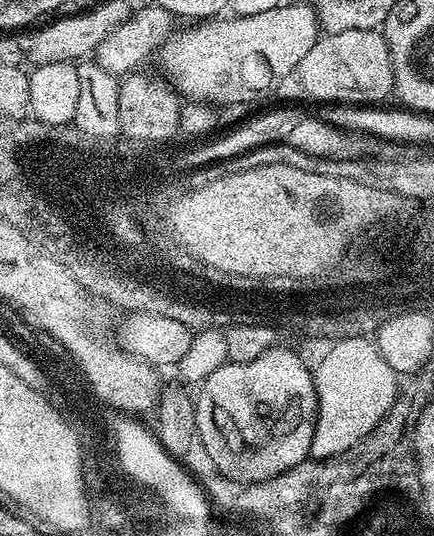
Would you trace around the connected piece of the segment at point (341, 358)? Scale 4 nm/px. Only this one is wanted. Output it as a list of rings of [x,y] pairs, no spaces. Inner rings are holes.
[[[370,338],[340,339],[330,344],[319,368],[314,368],[315,388],[319,398],[317,425],[313,433],[310,458],[324,459],[345,453],[389,410],[401,391],[401,383],[393,369],[381,357]]]

